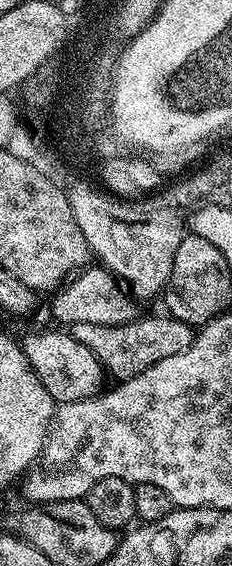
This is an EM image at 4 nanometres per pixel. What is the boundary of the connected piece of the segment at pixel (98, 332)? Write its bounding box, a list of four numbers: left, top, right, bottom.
[71,317,194,380]

